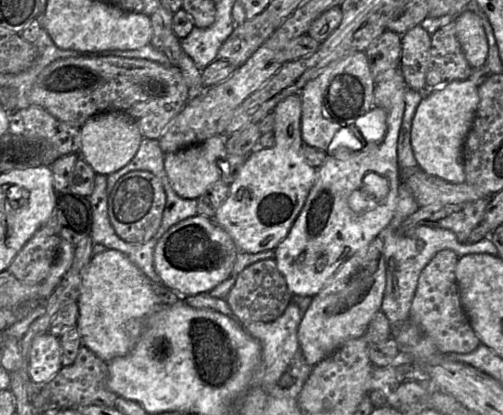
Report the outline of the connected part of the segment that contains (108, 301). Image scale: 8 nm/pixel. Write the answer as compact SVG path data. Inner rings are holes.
M106 249L93 255L77 300L77 328L82 345L104 362L129 354L143 331L145 320L162 306L151 283L121 251Z

